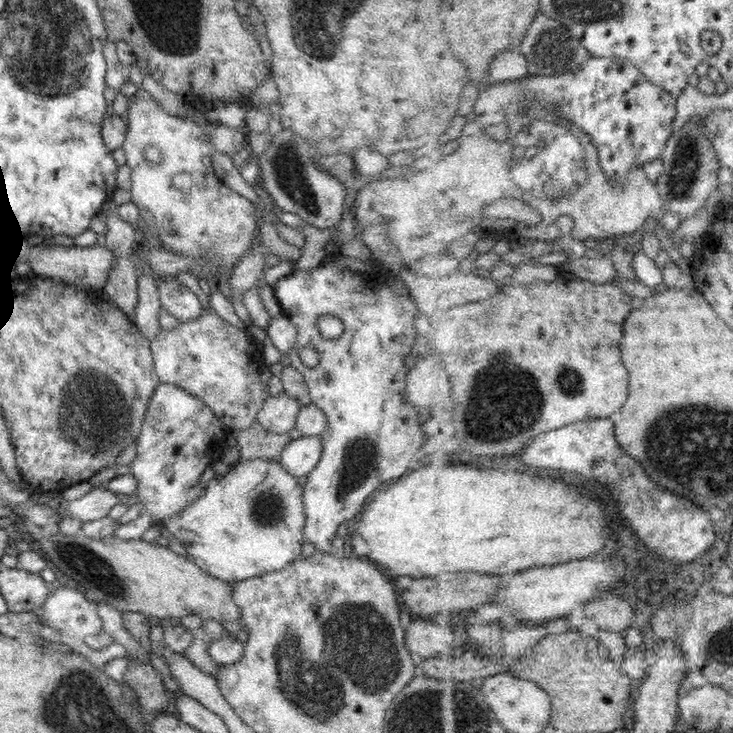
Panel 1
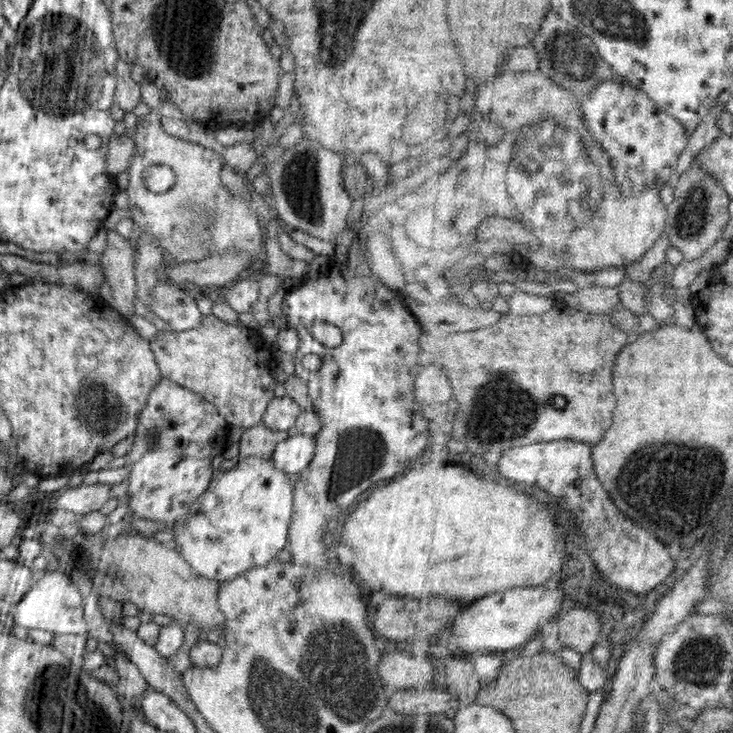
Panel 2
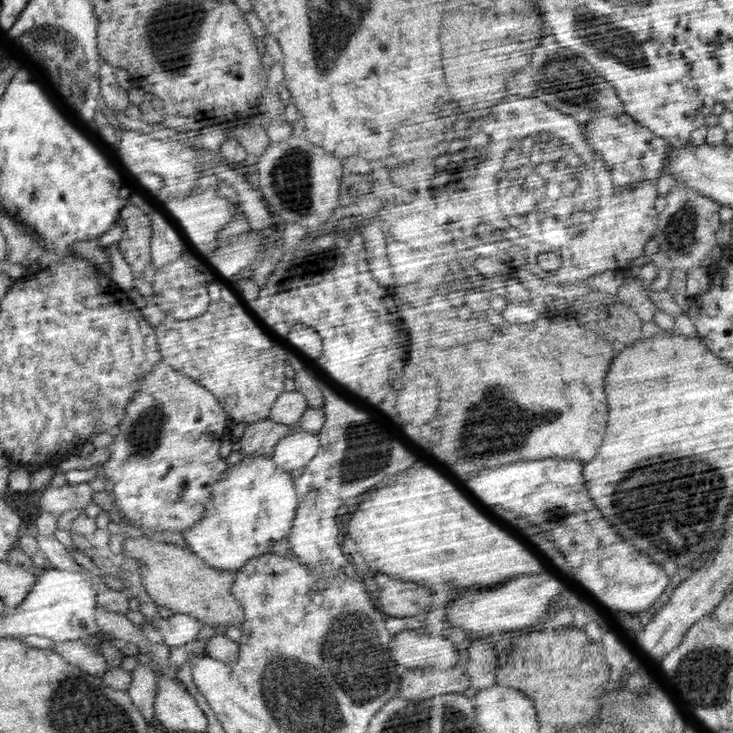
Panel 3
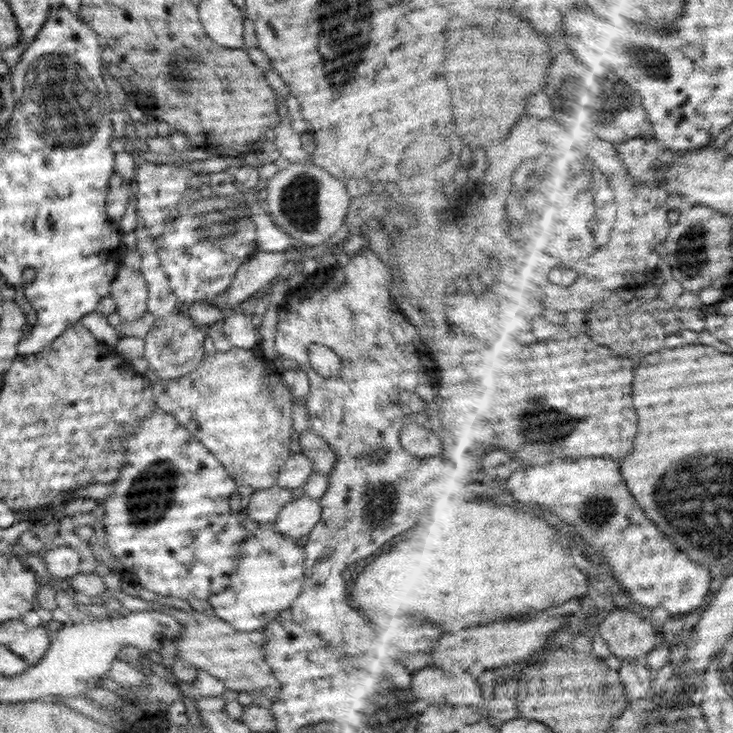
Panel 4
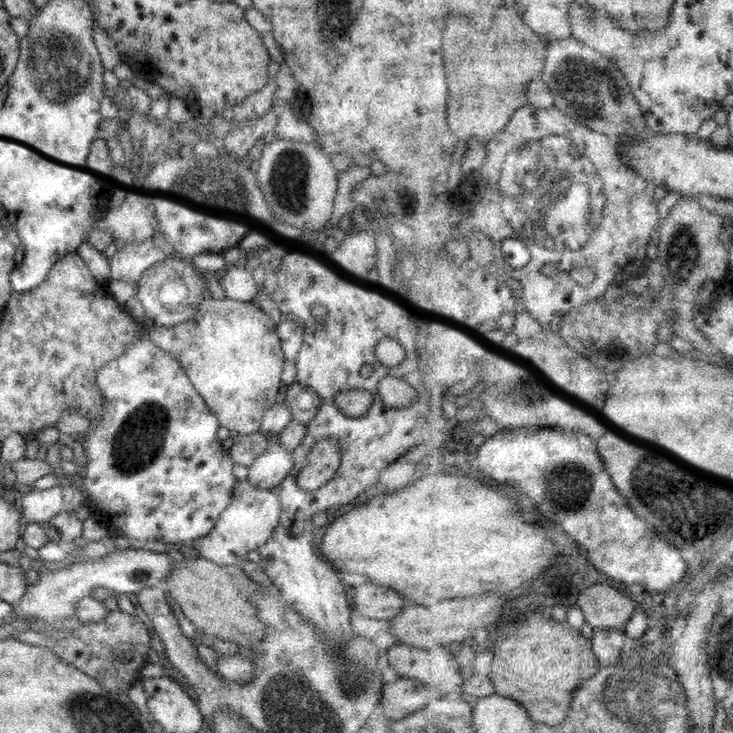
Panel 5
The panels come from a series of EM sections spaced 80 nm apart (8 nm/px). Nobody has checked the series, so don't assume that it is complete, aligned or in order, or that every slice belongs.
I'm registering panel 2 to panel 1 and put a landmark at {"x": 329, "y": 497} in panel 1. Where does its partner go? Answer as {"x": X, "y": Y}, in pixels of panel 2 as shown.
{"x": 323, "y": 493}

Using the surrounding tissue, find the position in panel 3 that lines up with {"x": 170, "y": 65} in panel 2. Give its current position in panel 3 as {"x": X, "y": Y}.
{"x": 159, "y": 68}

